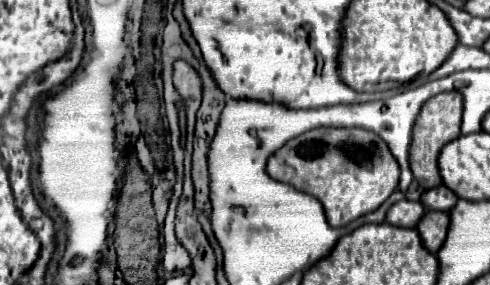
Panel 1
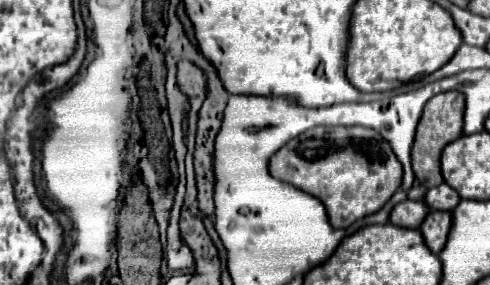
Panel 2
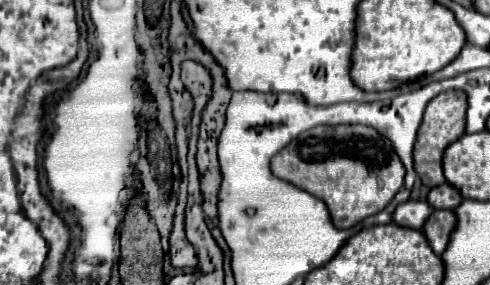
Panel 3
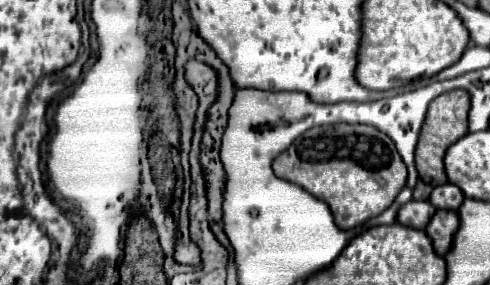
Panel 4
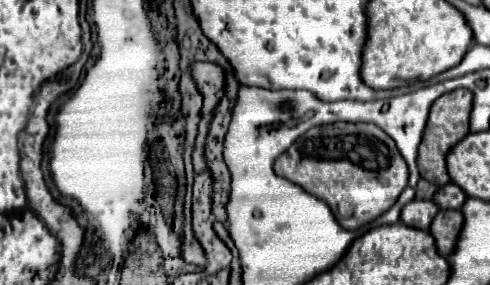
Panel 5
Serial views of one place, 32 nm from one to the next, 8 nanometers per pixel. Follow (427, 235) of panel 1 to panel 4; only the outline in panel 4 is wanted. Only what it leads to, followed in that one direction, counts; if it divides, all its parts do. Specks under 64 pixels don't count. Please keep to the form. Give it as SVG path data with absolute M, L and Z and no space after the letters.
M438 210L432 216L432 220L426 228L426 234L432 238L436 254L440 254L440 256L448 254L458 228L460 228L460 216L456 210Z

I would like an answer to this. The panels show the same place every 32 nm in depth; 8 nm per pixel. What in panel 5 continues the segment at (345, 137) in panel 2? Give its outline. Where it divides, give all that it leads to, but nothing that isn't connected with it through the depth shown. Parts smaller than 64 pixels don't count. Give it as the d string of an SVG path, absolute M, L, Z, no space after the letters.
M334 122L310 128L276 160L274 170L324 200L346 230L358 230L392 208L410 176L394 140L380 126L368 122Z

